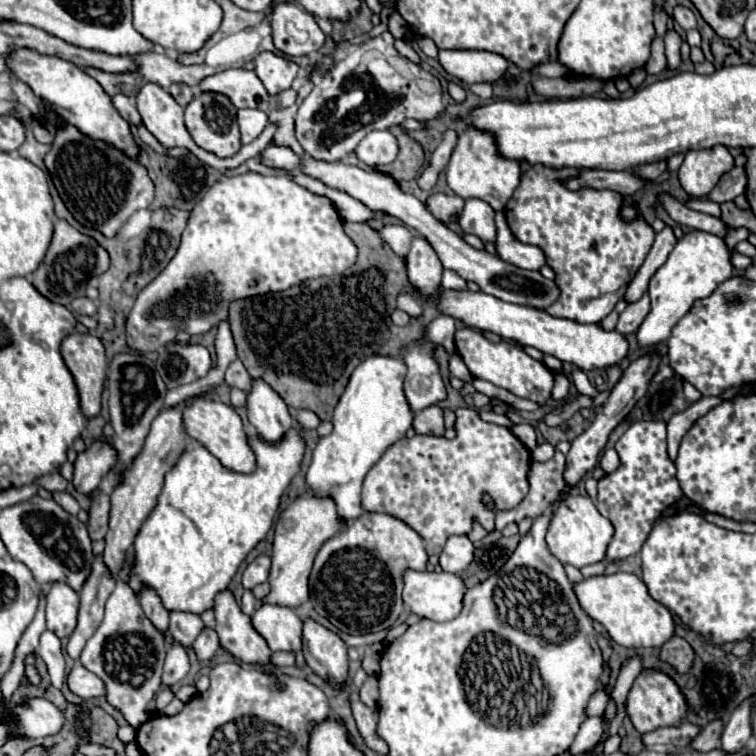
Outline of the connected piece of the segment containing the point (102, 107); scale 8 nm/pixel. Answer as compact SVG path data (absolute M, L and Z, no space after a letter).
M18 49L6 59L6 63L8 69L12 69L16 77L24 81L34 91L34 95L40 95L64 121L78 127L84 135L102 139L122 149L132 159L138 157L138 147L132 139L130 125L118 115L116 107L112 105L112 99L102 91L100 83L94 83L94 79L90 79L90 75L86 75L80 67L58 57L40 55L30 49Z

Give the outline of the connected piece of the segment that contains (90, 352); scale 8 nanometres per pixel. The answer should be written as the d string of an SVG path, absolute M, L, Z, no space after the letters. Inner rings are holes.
M74 333L62 341L62 357L76 379L82 413L88 419L98 417L100 395L104 389L108 369L104 345L94 335Z

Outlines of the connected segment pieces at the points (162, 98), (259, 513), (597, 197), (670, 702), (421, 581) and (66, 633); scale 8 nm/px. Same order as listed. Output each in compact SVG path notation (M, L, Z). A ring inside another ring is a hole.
M146 83L136 95L136 105L142 115L146 129L166 147L186 147L198 155L204 163L208 161L206 151L200 149L184 125L184 109L174 101L174 97L154 85Z
M298 427L286 431L286 435L278 443L264 441L260 435L248 435L248 443L256 457L254 473L234 473L226 469L212 453L206 451L206 447L198 443L186 449L172 471L164 475L158 503L146 517L134 539L136 561L128 581L134 591L138 591L142 585L154 587L168 611L202 613L206 609L212 609L214 595L228 587L240 563L272 527L276 511L280 507L280 497L290 485L292 477L300 471L300 463L306 451L306 441L300 435Z
M534 165L530 167L516 187L512 199L506 205L506 221L514 237L522 243L538 245L546 253L546 263L556 271L556 283L560 287L560 299L550 305L546 311L550 311L554 317L562 319L574 319L576 323L600 323L614 305L622 299L622 295L628 289L628 283L634 279L636 271L644 263L652 241L654 241L654 229L646 223L644 217L636 217L632 221L622 219L622 203L624 195L616 191L568 191L562 187L560 179L566 179L570 175L576 175L574 169L562 169L554 171L550 167Z
M644 671L636 677L628 695L628 715L632 717L632 723L640 733L650 733L658 727L678 725L686 711L688 711L686 699L680 693L678 685L668 675L658 671Z
M408 569L404 575L404 605L408 611L432 619L432 621L450 621L462 611L462 599L466 593L466 585L460 575L454 573L434 573L434 571L412 571Z
M52 583L52 589L46 593L46 627L56 633L56 637L70 637L76 627L78 617L78 593L72 591L66 583Z

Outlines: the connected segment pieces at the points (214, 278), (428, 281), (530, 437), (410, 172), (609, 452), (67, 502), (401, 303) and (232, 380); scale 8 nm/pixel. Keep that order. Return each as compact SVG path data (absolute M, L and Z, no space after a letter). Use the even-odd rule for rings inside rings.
M224 175L206 191L202 203L194 205L190 211L174 259L138 295L126 321L128 345L148 353L172 343L182 327L186 327L190 335L208 333L220 321L228 319L228 305L232 301L286 291L316 277L340 275L354 261L356 247L342 231L342 219L328 197L296 185L290 175ZM193 280L218 287L220 301L212 305L210 315L190 311L186 323L178 317L154 315L162 301L168 301L172 295L189 287Z
M414 237L410 253L406 257L406 269L410 283L418 289L418 295L422 299L428 301L434 291L440 289L442 263L424 237Z
M528 423L512 425L510 431L514 433L514 437L516 437L516 439L526 447L526 449L534 451L534 447L536 447L536 431L534 431L532 425L528 425Z
M390 127L390 131L396 135L398 143L400 143L400 153L396 157L394 163L384 165L384 167L376 167L378 171L388 173L390 177L394 177L396 181L404 181L404 179L414 179L418 177L418 171L424 165L424 153L422 147L412 141L410 137L406 137L404 129L400 127Z
M606 449L600 457L600 467L604 469L604 473L612 473L618 465L620 465L620 459L618 459L616 449Z
M62 491L62 493L54 493L54 501L56 501L62 509L70 511L70 515L76 515L76 513L80 511L78 501L76 501L70 493L66 493L66 491Z
M404 293L404 295L398 295L398 299L396 299L396 307L400 309L400 311L406 311L408 315L412 315L412 317L422 317L422 303L420 301L416 301L412 295L408 295L408 293Z
M236 359L236 361L232 361L232 363L228 365L228 369L226 369L226 383L228 383L230 387L238 387L238 389L242 389L242 391L250 391L252 377L248 375L248 371L244 369L244 365L242 365L240 359Z

